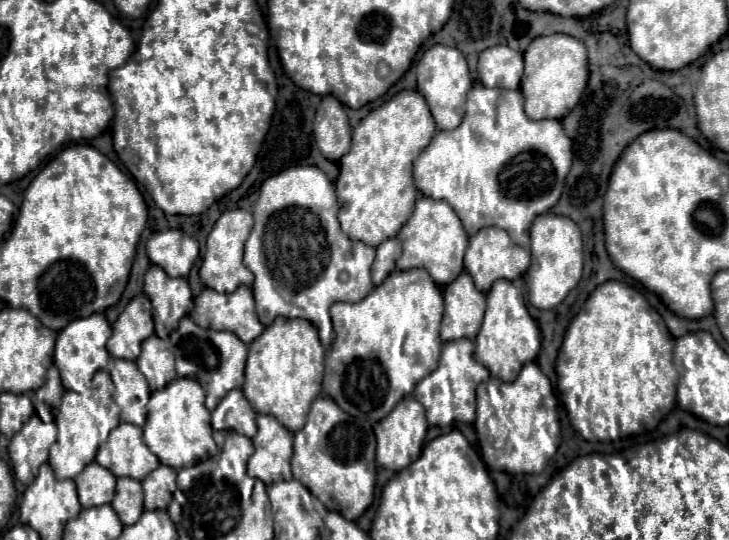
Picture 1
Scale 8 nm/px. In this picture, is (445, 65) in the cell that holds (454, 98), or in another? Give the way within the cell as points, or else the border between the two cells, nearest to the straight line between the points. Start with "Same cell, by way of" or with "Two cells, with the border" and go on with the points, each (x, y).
Same cell, by way of (445, 82)

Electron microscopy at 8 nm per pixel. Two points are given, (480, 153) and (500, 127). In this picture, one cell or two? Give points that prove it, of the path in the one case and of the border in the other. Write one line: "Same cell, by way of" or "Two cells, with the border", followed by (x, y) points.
Same cell, by way of (492, 157)

